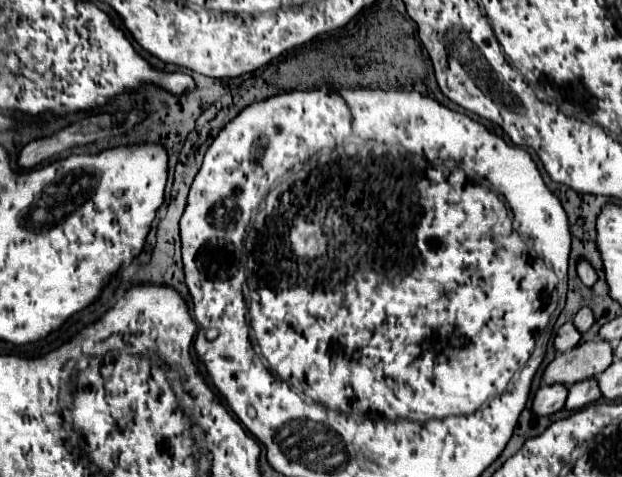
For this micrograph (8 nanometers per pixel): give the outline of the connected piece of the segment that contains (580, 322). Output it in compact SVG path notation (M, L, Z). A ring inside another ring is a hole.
M583 307L583 309L579 309L577 311L577 315L575 315L575 319L573 319L573 323L575 323L575 327L581 331L581 333L585 333L591 325L593 325L593 311L589 309L589 307Z

